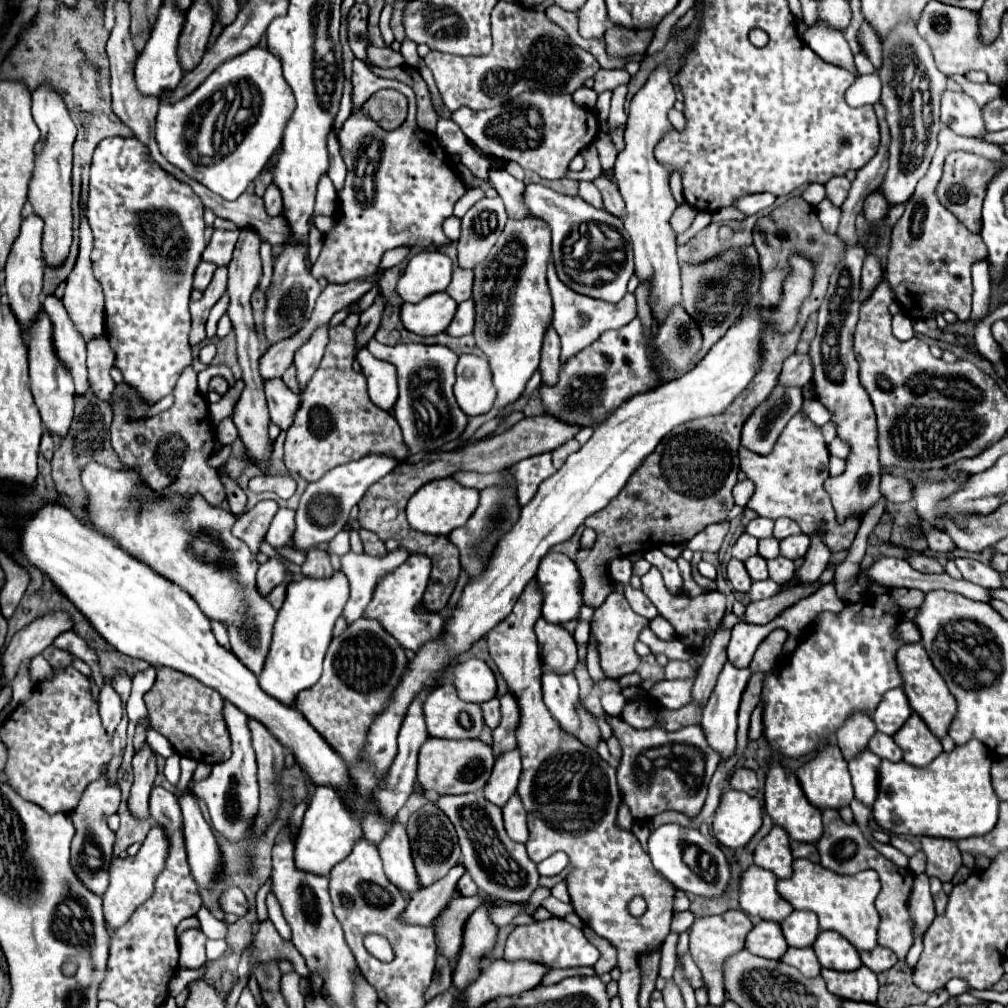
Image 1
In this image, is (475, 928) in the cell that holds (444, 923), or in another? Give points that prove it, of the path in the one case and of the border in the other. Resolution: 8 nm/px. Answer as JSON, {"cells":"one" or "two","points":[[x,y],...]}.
{"cells":"two","points":[[454,965],[463,945],[465,924],[471,917],[471,914],[477,908],[481,908],[483,904],[489,903],[494,907]]}

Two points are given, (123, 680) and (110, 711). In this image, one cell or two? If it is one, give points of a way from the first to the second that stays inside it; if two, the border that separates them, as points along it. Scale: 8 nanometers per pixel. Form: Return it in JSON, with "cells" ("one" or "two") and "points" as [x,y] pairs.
{"cells":"two","points":[[109,681],[110,683],[112,683],[112,687],[117,691],[117,694],[119,695],[119,698],[122,702],[122,707],[125,708]]}

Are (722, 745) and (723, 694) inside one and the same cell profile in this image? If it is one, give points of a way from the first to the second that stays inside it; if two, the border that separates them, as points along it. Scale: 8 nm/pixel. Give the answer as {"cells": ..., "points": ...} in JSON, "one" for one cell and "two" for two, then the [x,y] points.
{"cells":"one","points":[[721,740]]}

